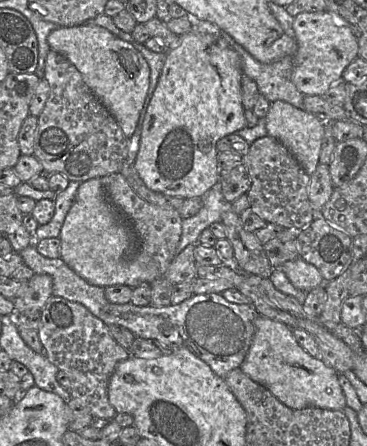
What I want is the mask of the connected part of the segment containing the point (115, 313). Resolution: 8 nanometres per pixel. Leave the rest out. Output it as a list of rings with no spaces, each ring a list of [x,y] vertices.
[[[31,244],[19,252],[24,264],[35,274],[48,274],[53,279],[52,294],[85,306],[107,326],[119,325],[130,330],[135,337],[153,339],[168,347],[186,347],[209,365],[221,378],[239,368],[250,348],[254,336],[254,320],[260,314],[251,304],[235,304],[219,293],[193,295],[177,305],[164,307],[136,306],[110,303],[104,293],[105,287],[89,284],[78,276],[61,258],[42,256]]]

